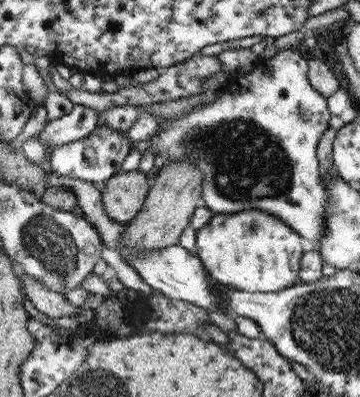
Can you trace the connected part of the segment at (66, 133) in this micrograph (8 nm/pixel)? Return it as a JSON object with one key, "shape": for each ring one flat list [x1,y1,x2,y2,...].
{"shape":[[74,105,69,114,46,123,39,135,39,144,44,145,46,153,49,154,54,148,81,140,90,135,97,127,98,117,99,112,95,109]]}

